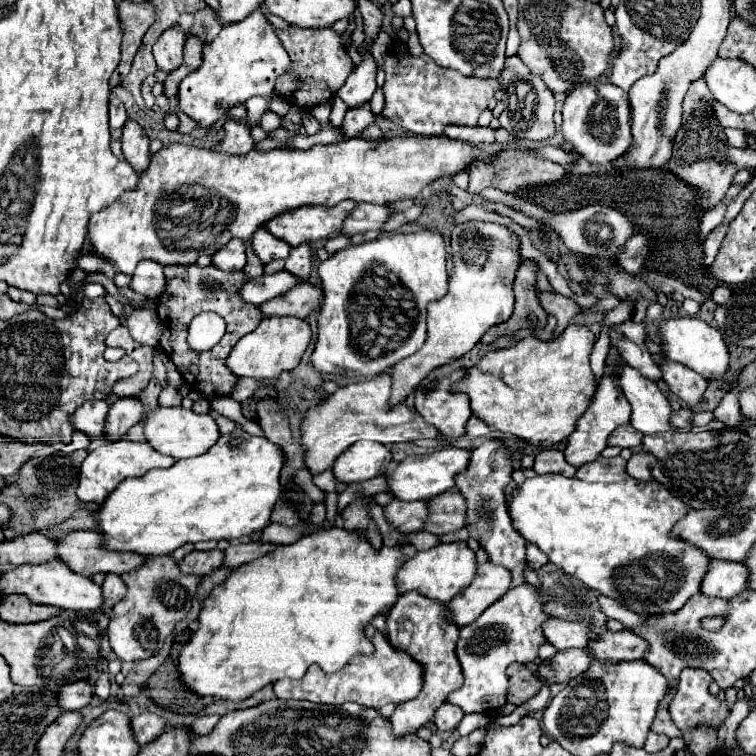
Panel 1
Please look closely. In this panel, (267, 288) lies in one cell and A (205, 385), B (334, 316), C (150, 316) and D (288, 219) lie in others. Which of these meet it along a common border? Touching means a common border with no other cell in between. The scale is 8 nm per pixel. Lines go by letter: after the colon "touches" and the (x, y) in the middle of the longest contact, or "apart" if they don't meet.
A: touches (242, 299)
B: apart
C: apart
D: apart

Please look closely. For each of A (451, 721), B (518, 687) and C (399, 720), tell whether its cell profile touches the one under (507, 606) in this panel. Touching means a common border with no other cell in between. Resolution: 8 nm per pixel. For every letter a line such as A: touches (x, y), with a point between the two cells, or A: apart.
A: touches (456, 706)
B: touches (508, 677)
C: touches (458, 664)

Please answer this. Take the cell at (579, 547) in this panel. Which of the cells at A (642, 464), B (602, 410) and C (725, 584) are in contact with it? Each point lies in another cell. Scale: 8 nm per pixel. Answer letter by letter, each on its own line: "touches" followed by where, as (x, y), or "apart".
A: touches (633, 476)
B: touches (589, 462)
C: touches (703, 576)

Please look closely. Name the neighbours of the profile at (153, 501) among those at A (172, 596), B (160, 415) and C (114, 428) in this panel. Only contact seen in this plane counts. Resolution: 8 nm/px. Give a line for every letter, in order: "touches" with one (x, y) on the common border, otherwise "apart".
A: touches (158, 556)
B: touches (202, 453)
C: apart

